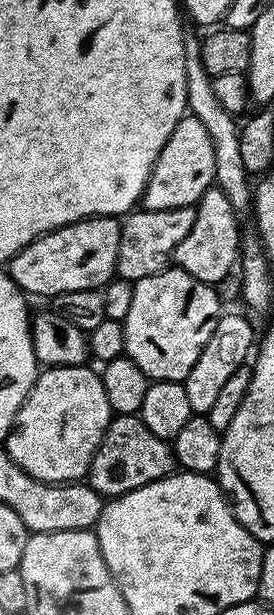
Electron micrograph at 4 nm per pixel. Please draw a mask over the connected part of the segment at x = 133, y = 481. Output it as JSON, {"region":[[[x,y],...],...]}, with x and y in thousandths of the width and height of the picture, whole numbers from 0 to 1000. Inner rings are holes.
{"region":[[[427,673],[387,696],[372,722],[336,743],[314,782],[343,793],[343,800],[405,813],[438,803],[591,780],[642,763],[628,727],[602,714],[562,709],[562,702],[547,702],[547,696],[533,696],[526,685],[500,675]]]}

